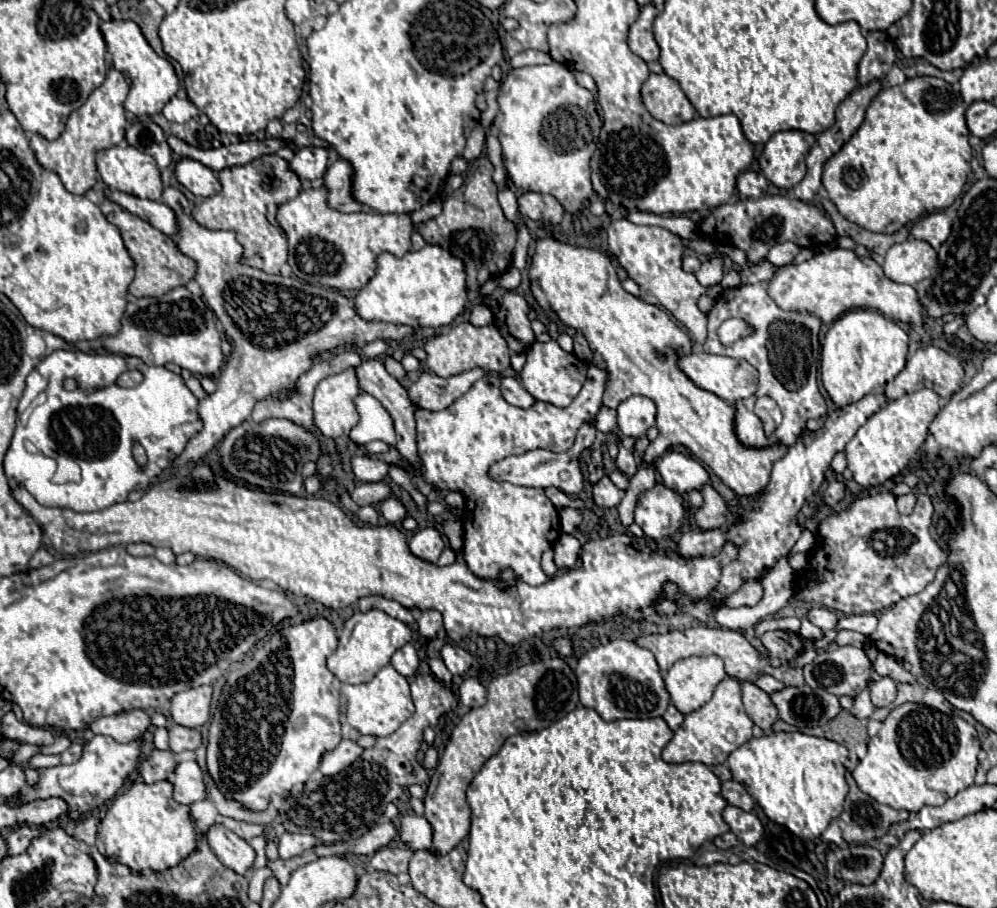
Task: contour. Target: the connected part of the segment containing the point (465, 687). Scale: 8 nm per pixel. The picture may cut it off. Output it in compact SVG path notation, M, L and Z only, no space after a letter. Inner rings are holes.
M471 676L471 678L465 678L463 684L459 686L459 700L461 704L469 706L469 708L477 708L477 706L483 706L485 704L485 686L479 678Z

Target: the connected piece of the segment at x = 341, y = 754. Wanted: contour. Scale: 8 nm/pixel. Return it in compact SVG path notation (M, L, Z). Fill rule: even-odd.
M341 740L337 744L337 748L329 750L323 754L321 758L321 764L319 764L319 772L323 776L333 776L333 774L339 774L343 768L351 766L359 756L361 756L363 748L353 742L353 740Z

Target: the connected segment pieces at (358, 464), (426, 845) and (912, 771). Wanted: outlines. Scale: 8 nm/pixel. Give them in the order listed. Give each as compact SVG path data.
M353 456L351 468L355 478L361 482L381 482L389 472L389 464L381 460L371 460L365 456Z
M403 816L401 820L401 842L411 850L429 850L433 840L433 828L425 816Z
M901 704L899 708L891 710L891 714L883 720L879 734L869 740L867 756L853 770L853 778L857 786L879 804L887 804L897 810L903 808L909 812L919 812L923 806L945 804L947 798L955 796L957 792L973 784L979 750L981 746L975 728L963 718L953 714L943 714L923 704Z

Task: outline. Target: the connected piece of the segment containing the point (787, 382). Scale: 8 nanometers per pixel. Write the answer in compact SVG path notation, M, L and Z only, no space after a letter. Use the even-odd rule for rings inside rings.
M757 282L757 284L743 284L737 288L725 288L717 298L707 314L709 324L707 324L707 340L703 342L703 352L709 354L723 354L731 358L743 358L747 360L753 368L759 372L759 390L747 400L739 400L735 404L737 408L737 418L735 418L735 430L739 440L745 446L753 448L765 448L769 446L769 436L763 432L761 420L753 412L753 404L759 396L771 396L781 412L783 420L771 434L775 440L785 446L793 446L797 436L805 430L805 422L809 418L821 418L827 412L827 404L817 388L817 366L819 366L819 330L821 330L821 320L813 314L801 314L801 312L785 312L781 310L773 298L767 294L767 282ZM729 318L741 318L745 320L753 332L749 336L739 338L731 346L721 346L717 340L717 328L721 326L723 320Z

